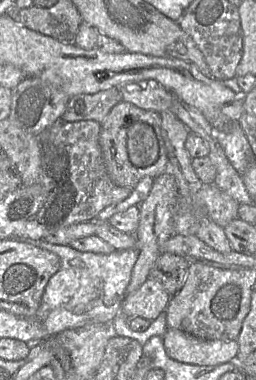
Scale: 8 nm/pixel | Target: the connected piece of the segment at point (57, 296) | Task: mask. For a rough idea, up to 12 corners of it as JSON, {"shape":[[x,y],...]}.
{"shape":[[138,249],[56,254],[41,302],[48,337],[121,313]]}

